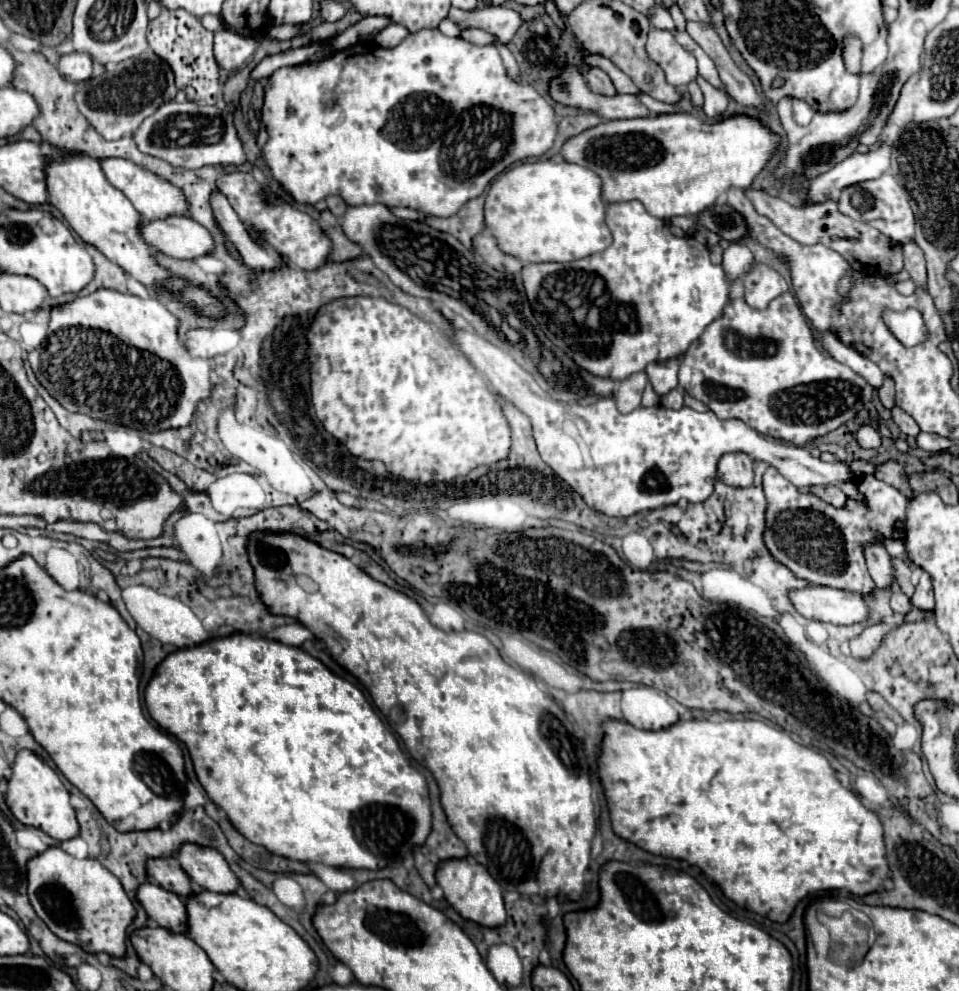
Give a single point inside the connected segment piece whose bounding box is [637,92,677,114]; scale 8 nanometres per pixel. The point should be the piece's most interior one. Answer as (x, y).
(658, 107)

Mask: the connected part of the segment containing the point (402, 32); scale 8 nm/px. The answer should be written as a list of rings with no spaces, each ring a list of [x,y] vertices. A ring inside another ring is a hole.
[[[389,24],[387,28],[383,28],[381,32],[377,32],[377,36],[375,36],[375,42],[379,44],[379,46],[383,46],[383,48],[393,48],[393,46],[397,46],[401,40],[405,40],[405,36],[409,36],[411,32],[405,28],[405,26],[401,26],[401,24]]]

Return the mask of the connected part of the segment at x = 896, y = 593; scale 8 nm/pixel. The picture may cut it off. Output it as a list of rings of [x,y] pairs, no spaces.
[[[893,588],[893,596],[891,596],[891,608],[893,612],[905,616],[911,610],[911,604],[907,600],[907,596],[901,592],[901,588]]]

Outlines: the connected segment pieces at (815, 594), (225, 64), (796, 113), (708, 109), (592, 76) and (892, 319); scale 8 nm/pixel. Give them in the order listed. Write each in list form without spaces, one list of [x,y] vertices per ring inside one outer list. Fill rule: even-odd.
[[[825,586],[793,590],[789,592],[789,600],[803,618],[819,622],[857,624],[869,614],[869,608],[859,594]]]
[[[227,30],[215,32],[215,42],[213,42],[213,54],[215,60],[221,68],[225,70],[237,70],[241,68],[247,58],[255,52],[255,40],[231,34]]]
[[[793,100],[793,120],[801,126],[809,124],[813,118],[813,108],[809,108],[809,104],[805,104],[803,100]]]
[[[697,76],[697,84],[703,90],[703,100],[705,100],[703,102],[703,110],[705,110],[705,114],[707,116],[719,116],[719,114],[723,114],[725,108],[727,108],[727,96],[719,88],[711,86],[701,76]]]
[[[589,68],[589,72],[585,72],[585,80],[589,84],[589,88],[597,94],[605,94],[605,96],[613,96],[615,94],[615,88],[609,80],[609,76],[599,70],[599,68]]]
[[[885,310],[883,320],[903,346],[917,346],[927,338],[925,322],[917,310],[905,310],[905,312]]]

